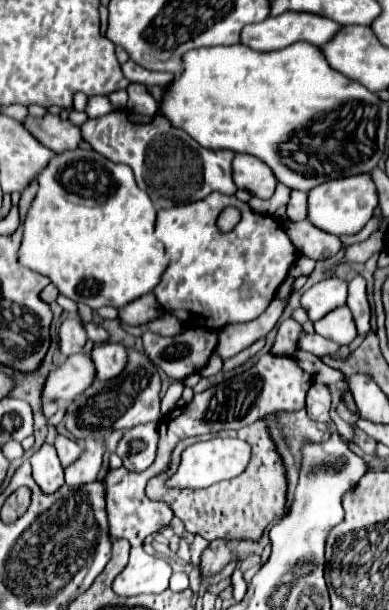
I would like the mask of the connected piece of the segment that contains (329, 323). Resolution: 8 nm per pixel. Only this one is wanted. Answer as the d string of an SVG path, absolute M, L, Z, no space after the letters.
M344 305L338 307L336 311L330 311L326 317L314 323L314 329L318 335L336 341L340 345L350 345L358 333L356 333L356 323L352 319L352 311Z

